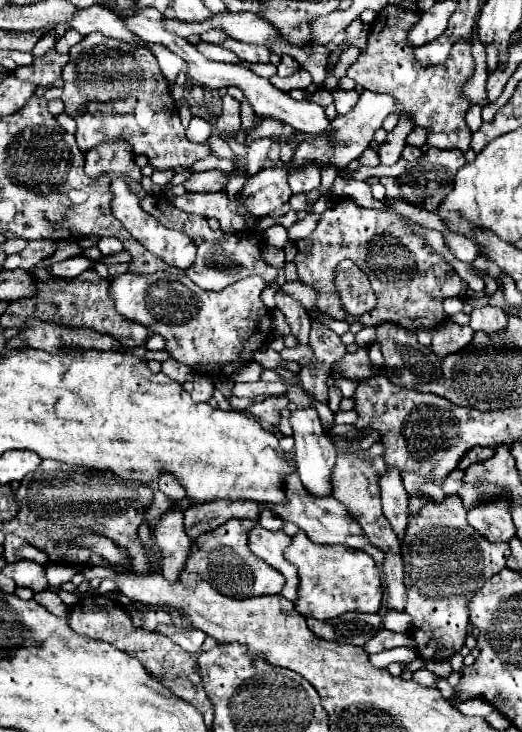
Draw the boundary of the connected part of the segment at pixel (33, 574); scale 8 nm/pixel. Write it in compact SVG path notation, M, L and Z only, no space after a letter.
M20 559L18 563L6 563L2 573L16 581L18 587L30 587L32 591L48 589L46 571L40 563L30 563L30 559Z

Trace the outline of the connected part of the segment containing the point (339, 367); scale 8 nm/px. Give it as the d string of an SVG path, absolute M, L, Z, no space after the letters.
M360 347L356 353L346 353L336 365L334 371L344 373L348 379L368 379L370 375L378 375L378 371L374 371L374 367L370 367L370 357L368 357L368 349Z

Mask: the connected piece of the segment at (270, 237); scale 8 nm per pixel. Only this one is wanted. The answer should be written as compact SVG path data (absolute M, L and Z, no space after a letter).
M272 225L272 227L268 227L264 231L264 239L266 239L266 243L276 245L276 247L282 249L288 243L288 233L286 233L286 229L282 225Z

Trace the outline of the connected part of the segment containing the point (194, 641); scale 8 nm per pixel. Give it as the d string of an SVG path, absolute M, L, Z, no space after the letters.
M160 625L156 631L162 633L162 635L166 635L166 637L170 637L176 645L180 645L188 653L198 653L200 647L202 647L202 643L204 643L204 639L208 637L204 631L184 629L184 627L176 627L176 625L172 625L172 627Z

